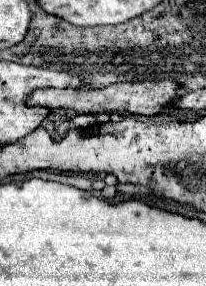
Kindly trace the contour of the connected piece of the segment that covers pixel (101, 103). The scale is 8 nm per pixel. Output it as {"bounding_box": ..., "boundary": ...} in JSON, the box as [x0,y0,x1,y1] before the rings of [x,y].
{"bounding_box":[27,80,179,114],"boundary":[[[145,80],[145,82],[125,82],[111,84],[105,88],[39,88],[29,94],[27,106],[43,106],[49,110],[73,110],[79,114],[101,114],[101,112],[117,112],[117,114],[159,114],[165,106],[169,106],[177,98],[179,84],[173,80]]]}

